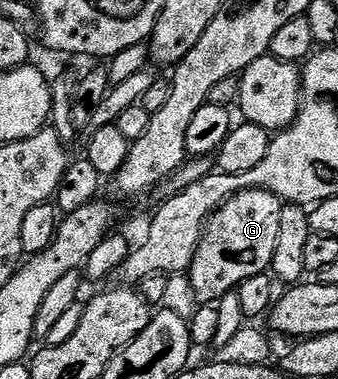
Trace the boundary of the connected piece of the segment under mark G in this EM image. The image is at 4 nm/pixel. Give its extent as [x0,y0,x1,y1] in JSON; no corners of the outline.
[187,190,282,304]

